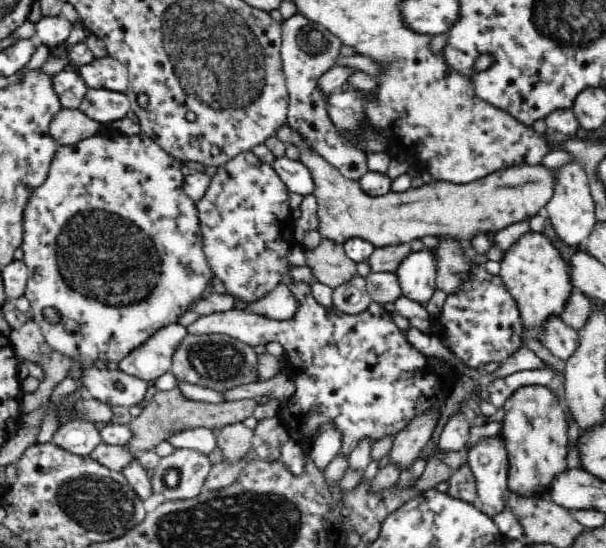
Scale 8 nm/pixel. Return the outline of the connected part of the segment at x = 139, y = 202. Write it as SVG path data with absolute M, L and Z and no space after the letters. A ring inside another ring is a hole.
M114 134L112 136L94 135L72 145L59 145L56 158L51 163L49 174L40 187L35 188L24 207L23 212L23 241L21 248L24 252L23 261L28 267L28 280L25 297L30 301L33 311L32 321L40 325L40 330L46 342L60 354L72 357L82 364L90 364L94 360L102 362L120 362L134 348L142 346L159 328L174 323L192 304L202 298L202 292L208 290L206 282L213 277L212 269L206 261L203 251L203 236L200 219L198 218L197 201L184 191L183 162L174 159L156 141L148 135ZM45 308L55 308L59 311L60 322L50 324L42 315Z

